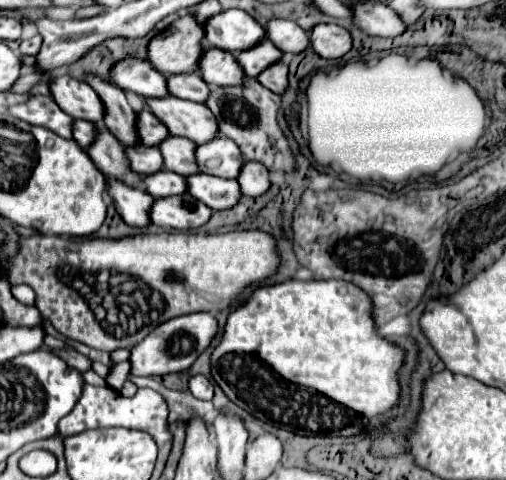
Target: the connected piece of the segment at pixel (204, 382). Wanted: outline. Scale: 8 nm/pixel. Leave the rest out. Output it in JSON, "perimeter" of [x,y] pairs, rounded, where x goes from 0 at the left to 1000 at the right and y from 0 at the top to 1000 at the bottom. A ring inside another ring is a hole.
{"perimeter":[[[383,781],[383,785],[375,785],[372,810],[375,810],[379,823],[391,827],[391,831],[411,831],[411,835],[415,835],[415,831],[423,827],[423,798],[419,798],[411,785],[403,785],[403,781]]]}

